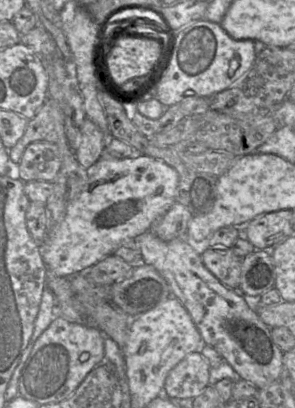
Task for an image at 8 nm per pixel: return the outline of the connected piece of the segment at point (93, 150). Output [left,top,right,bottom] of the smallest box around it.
[75,117,106,170]

